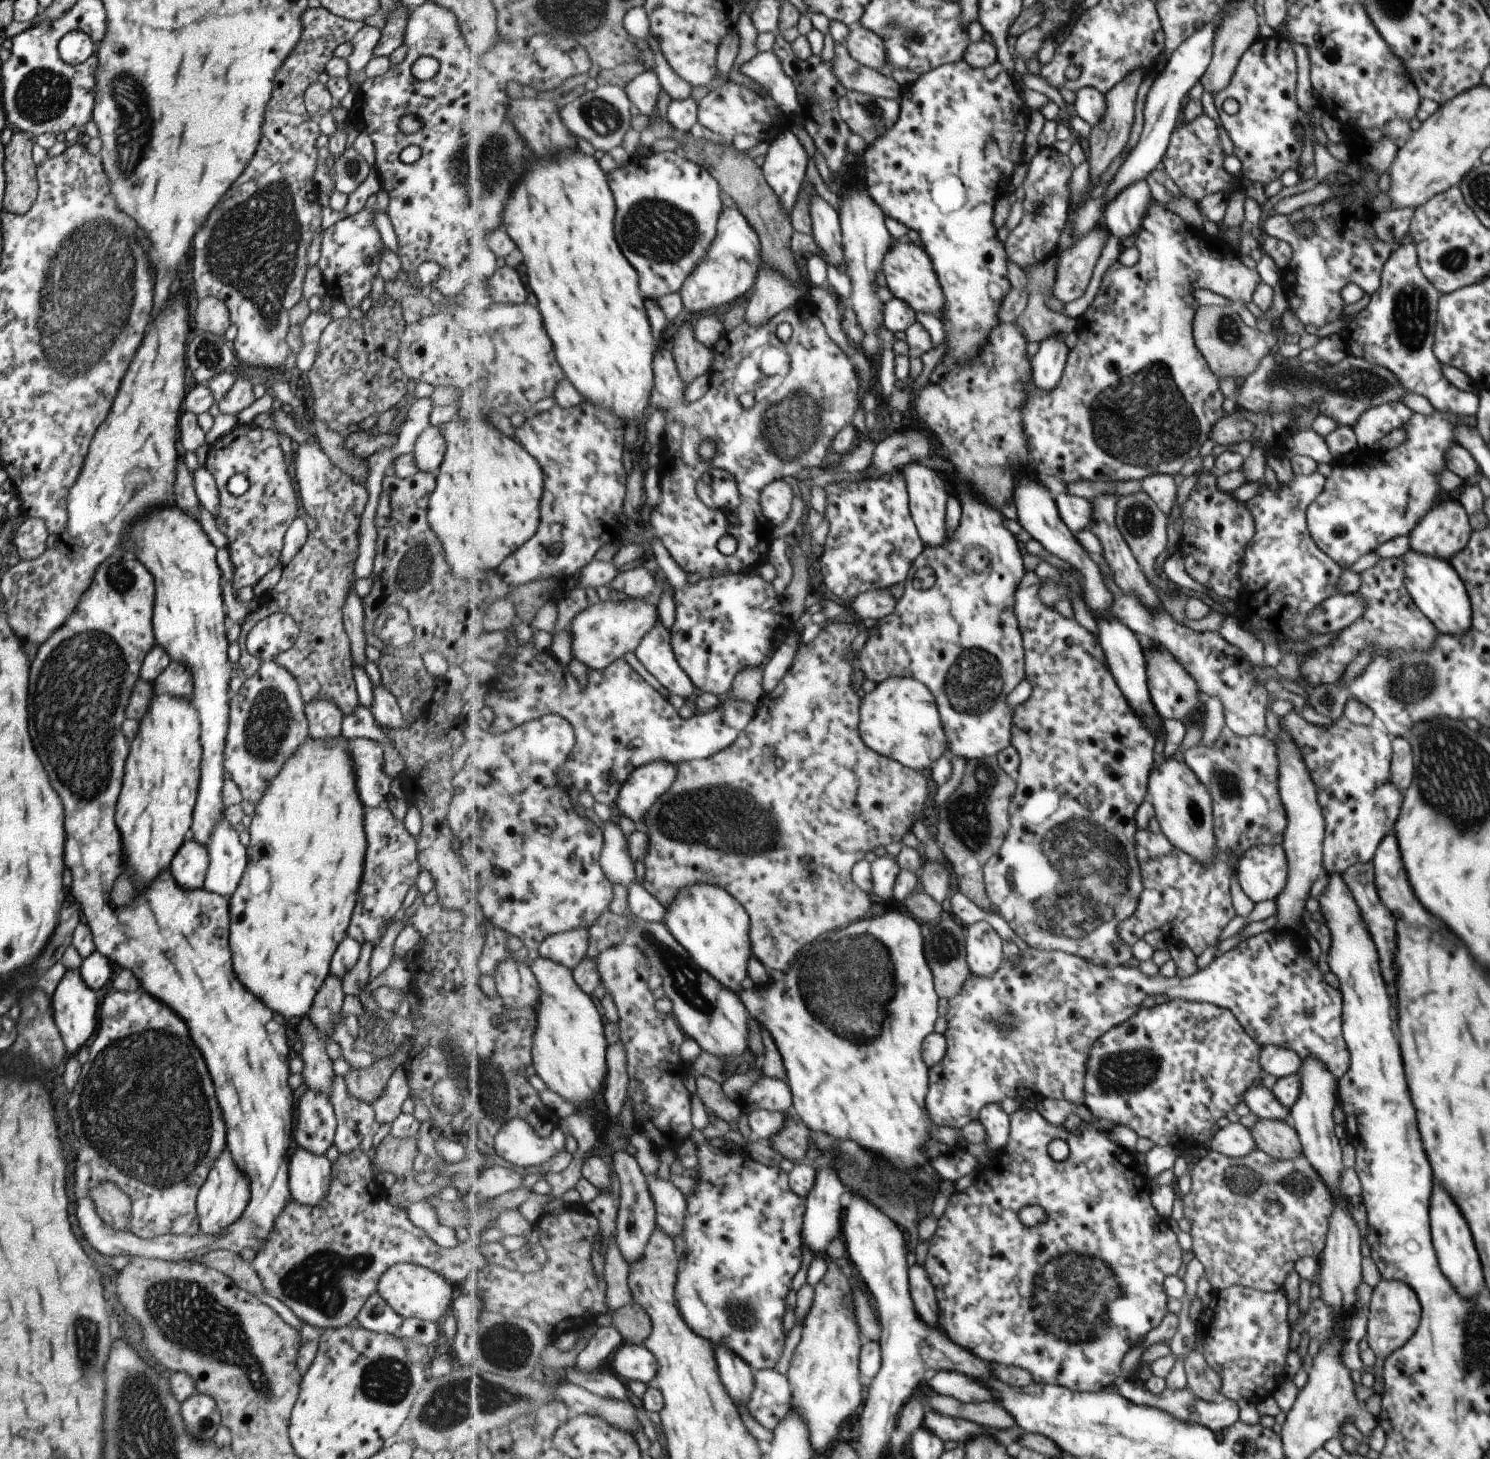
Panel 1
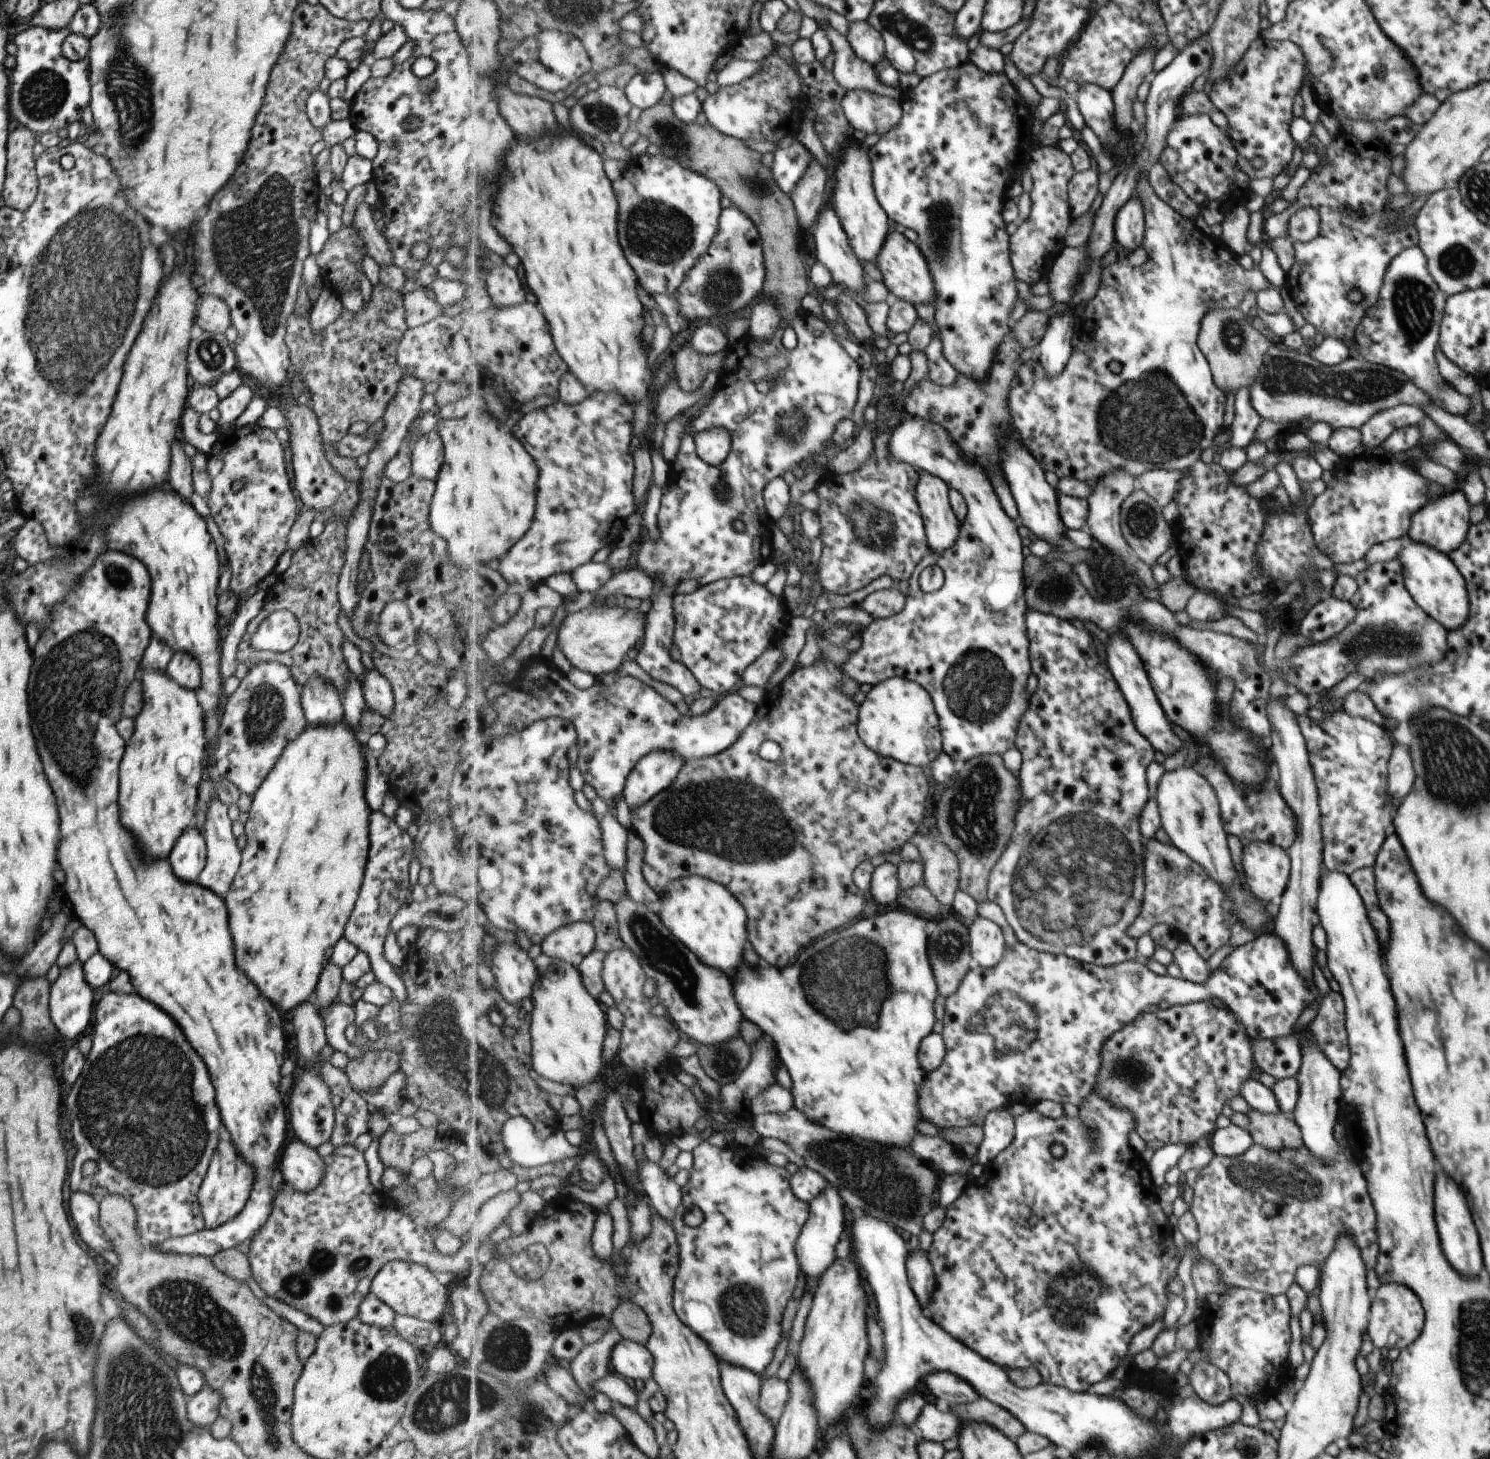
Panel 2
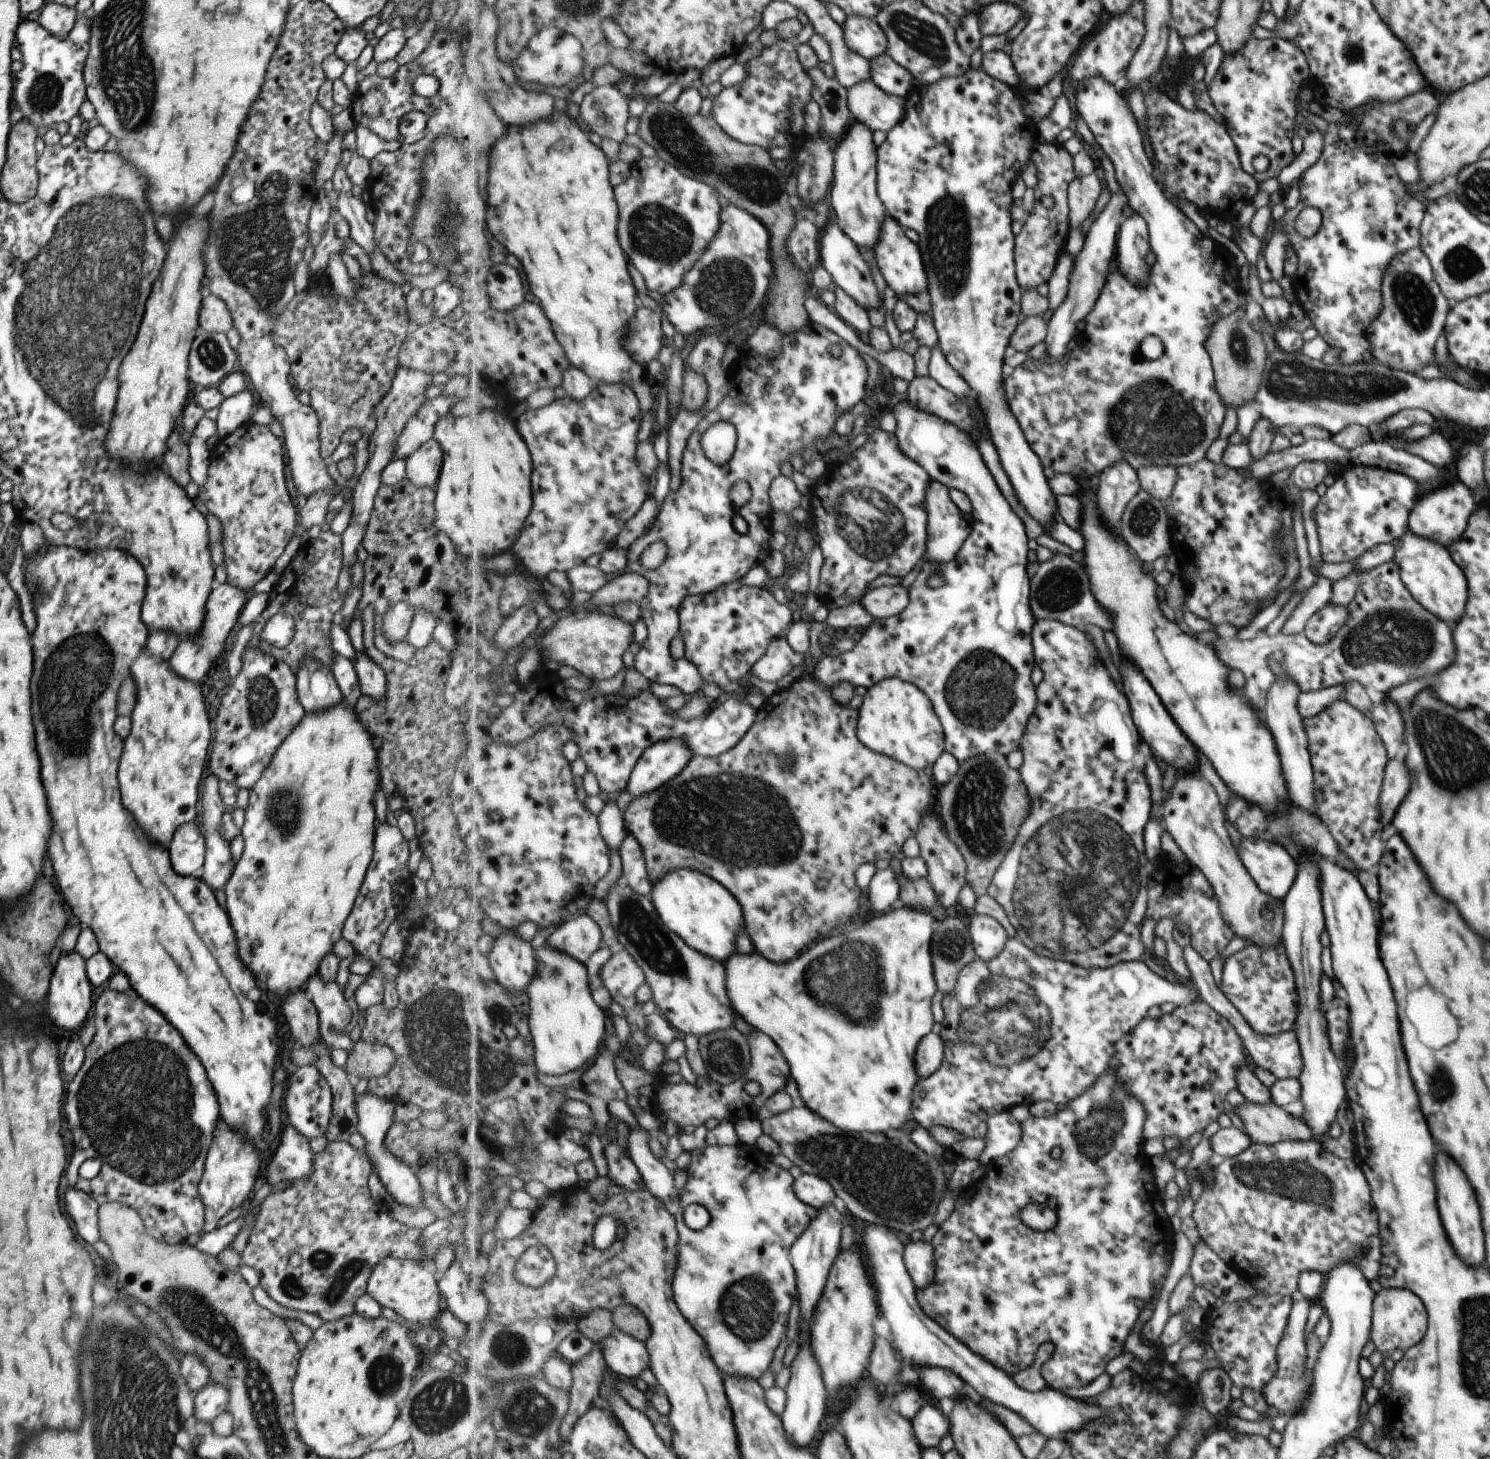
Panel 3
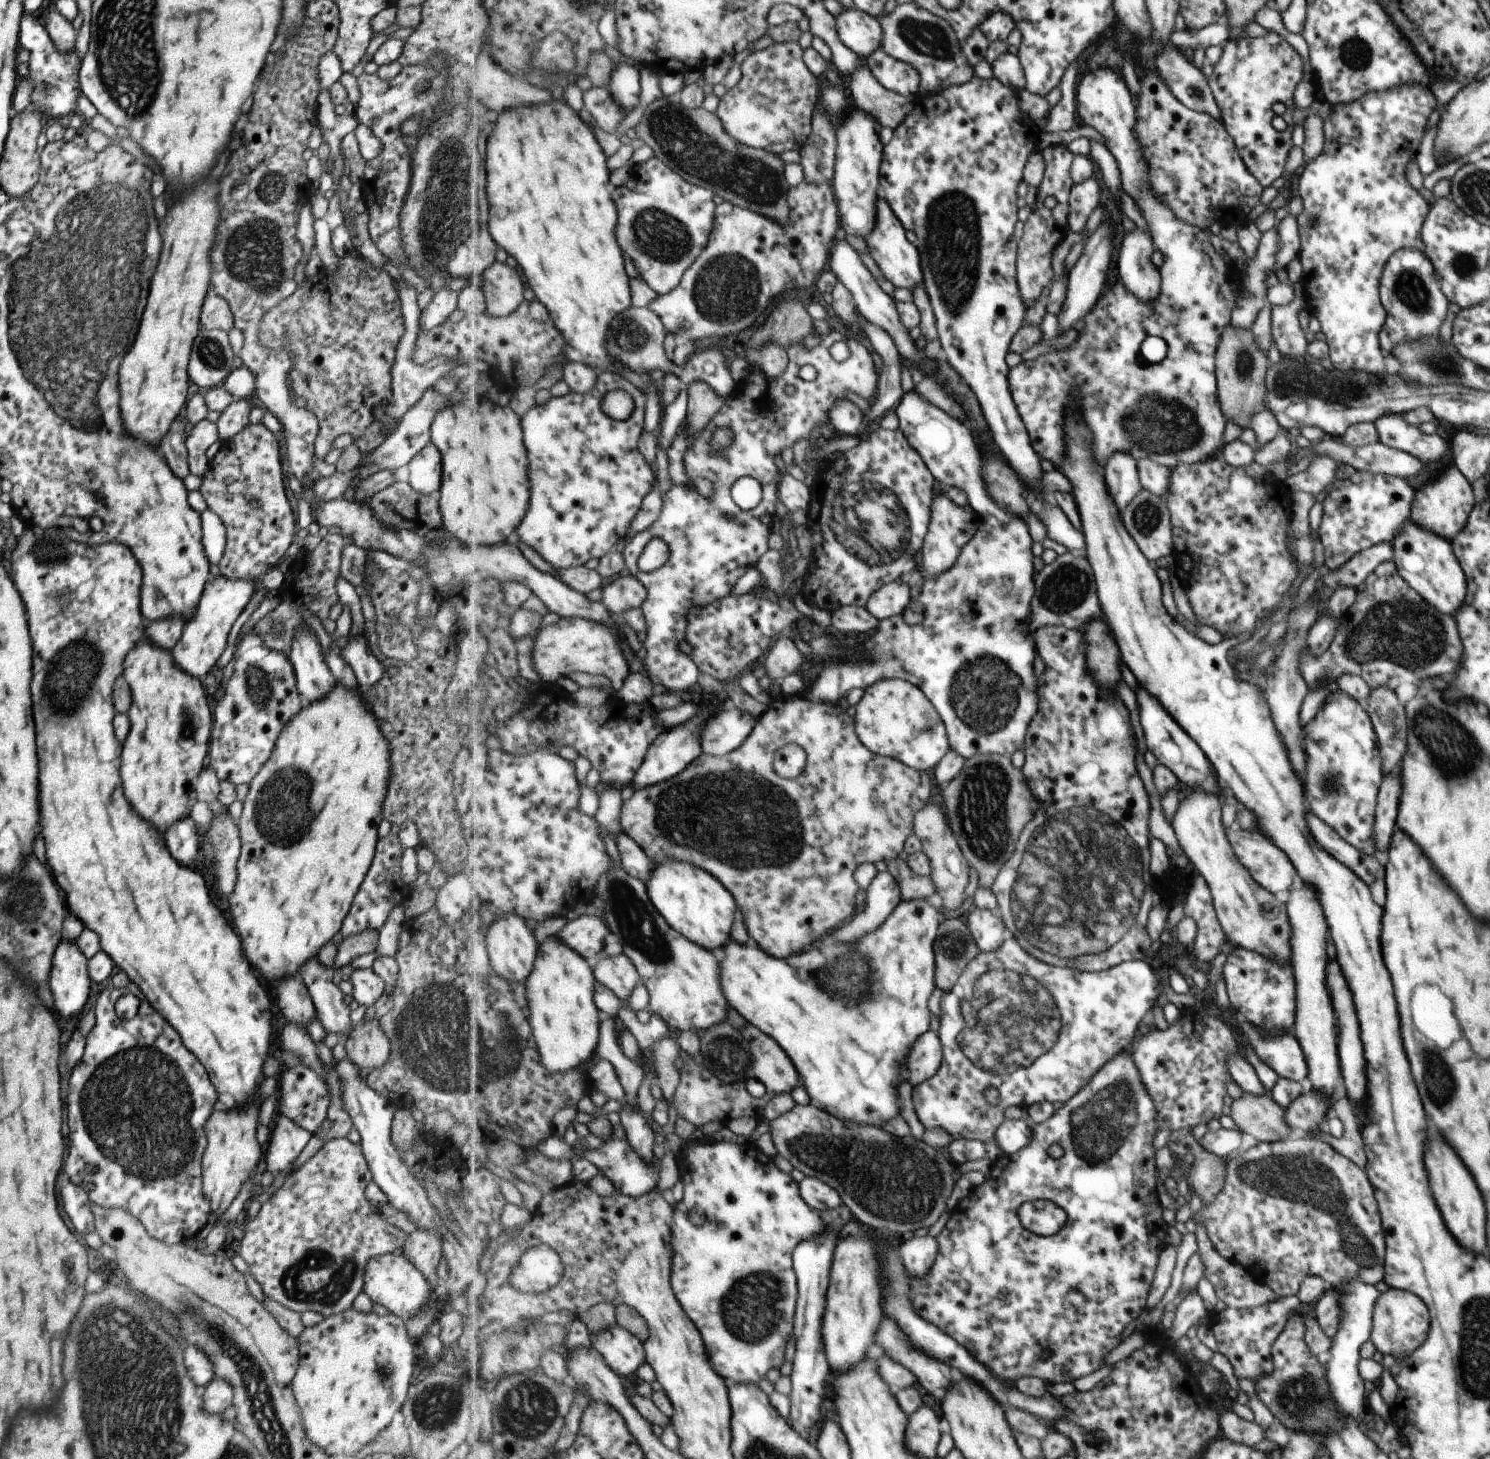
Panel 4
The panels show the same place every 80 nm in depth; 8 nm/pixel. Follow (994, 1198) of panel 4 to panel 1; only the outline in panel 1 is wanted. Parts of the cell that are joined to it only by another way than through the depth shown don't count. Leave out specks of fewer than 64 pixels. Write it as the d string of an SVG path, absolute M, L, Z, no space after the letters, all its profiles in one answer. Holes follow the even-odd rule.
M1019 1108L1011 1117L1011 1138L1006 1148L995 1154L995 1161L991 1161L976 1173L974 1180L964 1191L955 1192L949 1198L947 1208L939 1218L937 1232L929 1241L924 1265L936 1288L939 1328L951 1340L963 1345L990 1364L1029 1370L1033 1373L1035 1383L1061 1385L1077 1392L1103 1391L1120 1377L1121 1362L1133 1348L1133 1344L1151 1328L1159 1326L1166 1315L1163 1278L1177 1274L1181 1266L1181 1250L1177 1246L1175 1234L1167 1226L1169 1220L1161 1218L1151 1204L1150 1194L1145 1190L1145 1184L1149 1181L1148 1176L1133 1166L1137 1162L1133 1158L1133 1152L1112 1137L1112 1128L1109 1124L1113 1123L1105 1122L1093 1114L1091 1124L1083 1121L1078 1125L1076 1133L1071 1134L1063 1125L1049 1122L1037 1108ZM1054 1138L1065 1140L1069 1146L1069 1156L1064 1161L1055 1161L1047 1153L1047 1144L1053 1142ZM1031 1205L1042 1206L1046 1210L1047 1220L1044 1223L1032 1227L1023 1224L1020 1212Z

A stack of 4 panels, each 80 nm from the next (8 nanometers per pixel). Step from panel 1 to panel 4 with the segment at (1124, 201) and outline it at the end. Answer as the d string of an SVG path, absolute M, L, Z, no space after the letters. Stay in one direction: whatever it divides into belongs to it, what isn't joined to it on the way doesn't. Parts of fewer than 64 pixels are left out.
M1135 229L1129 234L1121 235L1123 242L1116 263L1119 280L1124 286L1133 290L1139 300L1145 304L1153 304L1159 292L1159 268L1155 268L1149 260L1151 256L1151 240L1149 236Z

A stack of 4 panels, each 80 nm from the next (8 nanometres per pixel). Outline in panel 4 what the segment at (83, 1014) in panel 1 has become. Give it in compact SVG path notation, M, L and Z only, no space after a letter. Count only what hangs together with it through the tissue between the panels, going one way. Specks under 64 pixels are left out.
M61 938L53 951L48 972L49 988L55 1010L63 1018L75 1016L89 996L91 980L86 962L73 941Z

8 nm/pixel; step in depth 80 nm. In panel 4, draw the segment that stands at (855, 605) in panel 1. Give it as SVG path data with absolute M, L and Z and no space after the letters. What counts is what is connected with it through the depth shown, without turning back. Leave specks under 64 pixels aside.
M899 580L883 585L883 588L874 592L865 607L882 621L902 615L911 601L912 586Z

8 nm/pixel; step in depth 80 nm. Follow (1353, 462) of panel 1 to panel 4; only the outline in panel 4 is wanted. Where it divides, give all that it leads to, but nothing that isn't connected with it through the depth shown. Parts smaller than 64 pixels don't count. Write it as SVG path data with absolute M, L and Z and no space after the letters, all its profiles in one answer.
M1355 471L1343 480L1334 479L1324 497L1322 516L1318 529L1318 536L1323 546L1324 565L1329 571L1335 570L1343 563L1347 563L1353 555L1366 548L1383 542L1391 542L1400 532L1400 526L1409 518L1409 506L1412 506L1413 490L1405 479L1382 474L1371 474L1365 471Z

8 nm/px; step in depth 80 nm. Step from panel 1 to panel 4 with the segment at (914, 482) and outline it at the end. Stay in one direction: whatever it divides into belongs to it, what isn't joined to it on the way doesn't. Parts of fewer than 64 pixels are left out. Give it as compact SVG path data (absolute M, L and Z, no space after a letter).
M947 493L936 496L932 504L932 521L930 531L924 542L923 561L919 568L921 578L939 579L956 566L964 546L977 534L982 527L981 515L969 504L958 505Z

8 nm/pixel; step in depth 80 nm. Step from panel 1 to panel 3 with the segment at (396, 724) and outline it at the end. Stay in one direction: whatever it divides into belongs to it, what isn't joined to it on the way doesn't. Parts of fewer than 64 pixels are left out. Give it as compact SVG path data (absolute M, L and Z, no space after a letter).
M355 652L352 665L361 694L367 695L370 699L382 699L386 687L384 670L362 652Z

